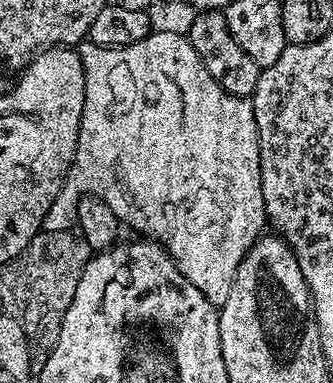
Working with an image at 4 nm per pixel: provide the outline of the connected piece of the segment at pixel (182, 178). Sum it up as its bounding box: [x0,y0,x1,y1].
[41,31,268,307]

